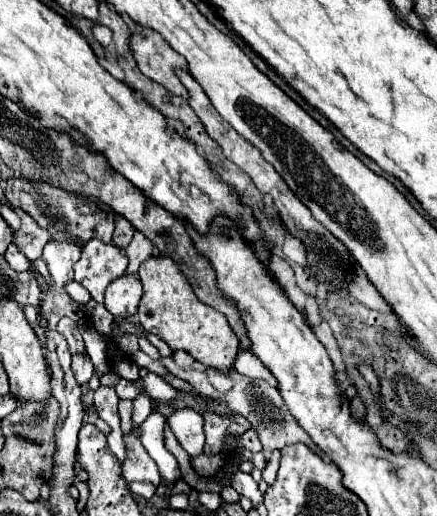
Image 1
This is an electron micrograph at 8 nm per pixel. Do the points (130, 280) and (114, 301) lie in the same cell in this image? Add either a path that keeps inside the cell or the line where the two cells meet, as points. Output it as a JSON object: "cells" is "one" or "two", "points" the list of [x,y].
{"cells":"one","points":[[119,291]]}

